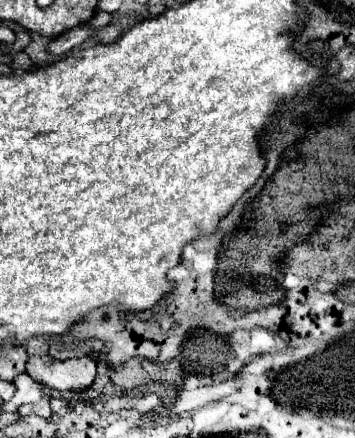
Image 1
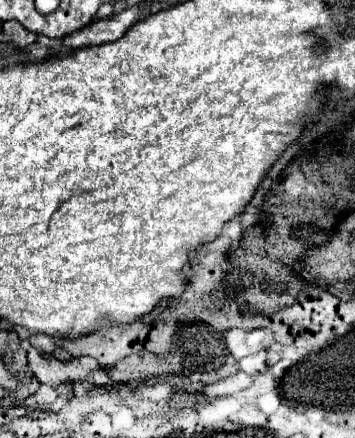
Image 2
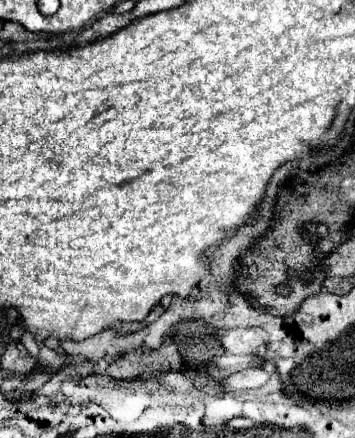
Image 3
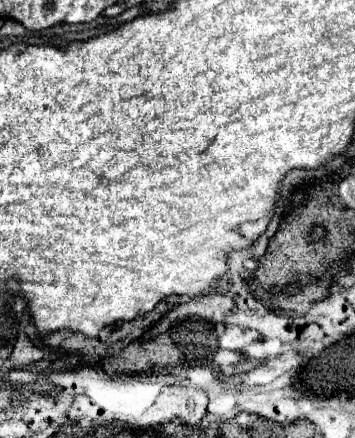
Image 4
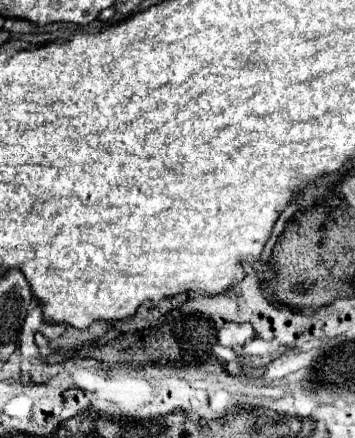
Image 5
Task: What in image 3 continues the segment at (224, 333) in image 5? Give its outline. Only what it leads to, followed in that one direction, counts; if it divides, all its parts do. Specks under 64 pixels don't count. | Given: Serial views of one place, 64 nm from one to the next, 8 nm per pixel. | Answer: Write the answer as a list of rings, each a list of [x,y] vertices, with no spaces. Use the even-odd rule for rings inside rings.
[[[232,328],[232,330],[226,330],[222,338],[224,348],[232,354],[254,354],[256,348],[266,342],[268,342],[268,334],[260,328],[250,328],[250,330]]]

